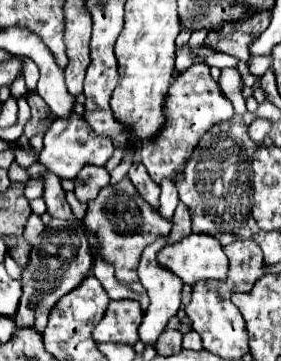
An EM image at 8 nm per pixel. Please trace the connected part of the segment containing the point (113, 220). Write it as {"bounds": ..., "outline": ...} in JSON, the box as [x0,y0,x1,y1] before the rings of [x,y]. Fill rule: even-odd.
{"bounds":[83,177,173,283],"outline":[[[123,177],[117,185],[103,187],[99,195],[91,203],[87,203],[83,225],[99,243],[95,257],[115,267],[115,279],[119,283],[133,283],[139,279],[137,265],[143,249],[151,245],[159,235],[167,235],[167,231],[171,231],[173,227],[171,219],[163,219],[159,211],[143,203],[143,197],[135,191],[133,183],[127,177]]]}

